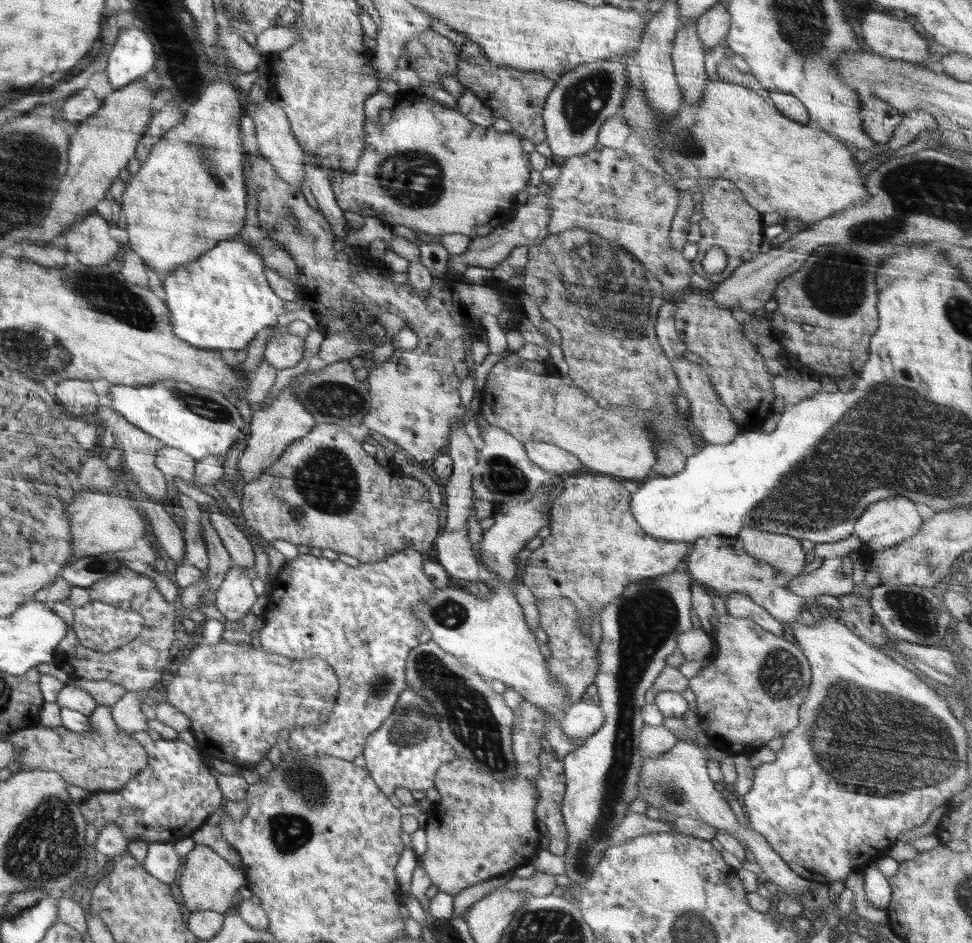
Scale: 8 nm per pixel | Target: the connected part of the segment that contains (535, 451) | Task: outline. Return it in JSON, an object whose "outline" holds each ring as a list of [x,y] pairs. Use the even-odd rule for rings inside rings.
{"outline":[[[524,442],[525,452],[539,468],[550,474],[588,471],[572,452],[546,442]]]}

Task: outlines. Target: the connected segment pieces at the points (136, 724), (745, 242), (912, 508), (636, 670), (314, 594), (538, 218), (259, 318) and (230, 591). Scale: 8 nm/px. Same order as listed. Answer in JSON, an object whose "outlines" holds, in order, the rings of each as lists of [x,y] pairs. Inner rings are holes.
{"outlines":[[[[128,691],[121,696],[121,699],[116,704],[109,706],[115,723],[128,734],[148,730],[148,718],[140,709],[143,698],[144,692]]],[[[715,178],[711,180],[708,189],[702,189],[697,195],[702,218],[698,221],[701,238],[698,240],[698,254],[692,261],[693,272],[708,278],[711,282],[721,283],[733,270],[759,256],[767,245],[763,234],[762,213],[750,206],[742,191],[730,180]],[[710,248],[722,248],[728,257],[728,265],[715,274],[707,273],[702,267],[702,260]]],[[[886,498],[868,505],[856,520],[854,533],[872,550],[890,550],[920,529],[922,518],[912,500]]],[[[679,569],[629,584],[622,595],[606,604],[599,614],[602,640],[599,643],[598,672],[593,683],[597,690],[595,699],[605,714],[605,721],[582,746],[569,752],[562,760],[566,788],[561,813],[567,828],[563,874],[573,888],[582,886],[591,877],[596,865],[608,850],[612,832],[622,824],[630,803],[637,797],[642,759],[639,753],[640,734],[645,725],[641,708],[649,701],[649,688],[652,688],[657,676],[667,665],[665,658],[677,649],[677,638],[693,628],[690,615],[693,610],[691,580],[692,577],[684,569]]],[[[407,548],[406,550],[391,554],[381,561],[359,563],[358,566],[349,566],[338,559],[329,560],[325,557],[316,557],[308,553],[303,555],[299,554],[295,559],[288,560],[282,570],[276,575],[276,589],[269,596],[270,603],[266,606],[262,614],[265,618],[265,624],[264,627],[259,630],[261,648],[268,652],[273,652],[274,654],[279,654],[294,660],[311,659],[312,657],[323,658],[333,668],[335,675],[339,678],[339,693],[337,694],[337,701],[330,718],[328,718],[327,722],[323,722],[318,726],[303,726],[302,728],[291,730],[287,741],[291,749],[301,751],[304,756],[318,758],[335,756],[342,760],[353,761],[356,756],[362,755],[368,736],[372,735],[372,732],[375,730],[378,730],[378,727],[382,726],[384,720],[392,714],[399,695],[408,687],[405,679],[406,659],[412,648],[420,644],[418,637],[425,629],[424,624],[413,614],[412,610],[414,610],[416,606],[424,604],[424,602],[426,602],[430,596],[434,596],[434,592],[436,592],[435,586],[423,573],[423,562],[425,559],[425,554],[419,553],[413,548]]],[[[539,184],[539,187],[538,194],[528,199],[522,207],[518,208],[515,216],[510,222],[496,228],[496,230],[493,230],[487,236],[471,239],[464,254],[460,254],[460,256],[451,256],[447,265],[447,272],[449,272],[448,268],[453,268],[460,274],[460,277],[462,277],[462,274],[467,268],[470,268],[470,266],[481,266],[482,268],[494,269],[498,264],[508,258],[508,255],[510,255],[513,248],[516,248],[517,246],[534,246],[535,244],[540,244],[548,235],[547,222],[549,219],[549,206],[547,203],[547,194],[549,193],[551,185]]],[[[239,233],[236,240],[220,242],[202,258],[163,274],[160,293],[169,310],[174,336],[198,348],[244,351],[262,328],[286,327],[294,320],[303,320],[311,329],[319,328],[318,317],[308,304],[282,300],[272,292],[265,271],[255,241],[250,237],[243,240]]],[[[233,564],[216,590],[213,602],[227,620],[236,622],[250,612],[257,599],[251,579],[241,567]]]]}

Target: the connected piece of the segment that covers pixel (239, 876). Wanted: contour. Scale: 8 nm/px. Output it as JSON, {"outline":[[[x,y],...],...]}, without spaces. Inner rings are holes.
{"outline":[[[196,843],[184,858],[180,890],[184,898],[184,906],[190,912],[213,910],[224,914],[234,908],[234,894],[248,884],[246,875],[236,867],[232,867],[222,856],[212,851],[207,845]]]}

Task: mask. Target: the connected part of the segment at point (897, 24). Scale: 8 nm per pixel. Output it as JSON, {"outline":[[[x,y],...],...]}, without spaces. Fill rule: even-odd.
{"outline":[[[872,11],[864,16],[861,29],[866,45],[884,59],[913,64],[929,62],[931,54],[926,40],[905,19],[898,20],[895,14]]]}

